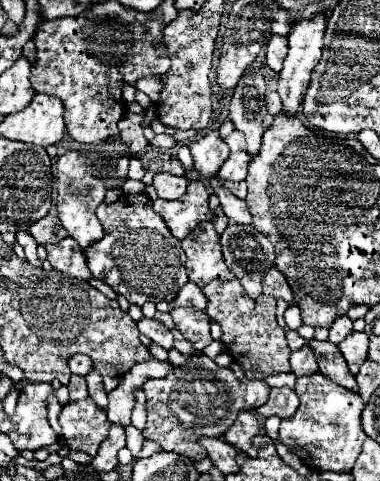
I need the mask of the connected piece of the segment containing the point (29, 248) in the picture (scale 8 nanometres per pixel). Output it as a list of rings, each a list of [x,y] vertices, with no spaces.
[[[18,231],[18,233],[16,233],[16,239],[18,239],[18,243],[24,247],[24,253],[26,253],[28,263],[40,267],[42,261],[40,261],[38,255],[36,255],[36,241],[30,237],[30,233],[26,233],[26,231]]]

